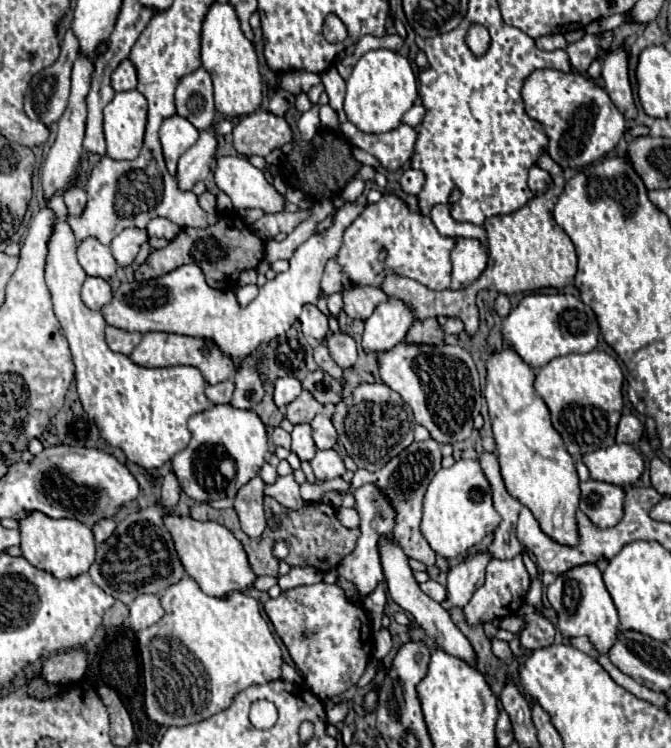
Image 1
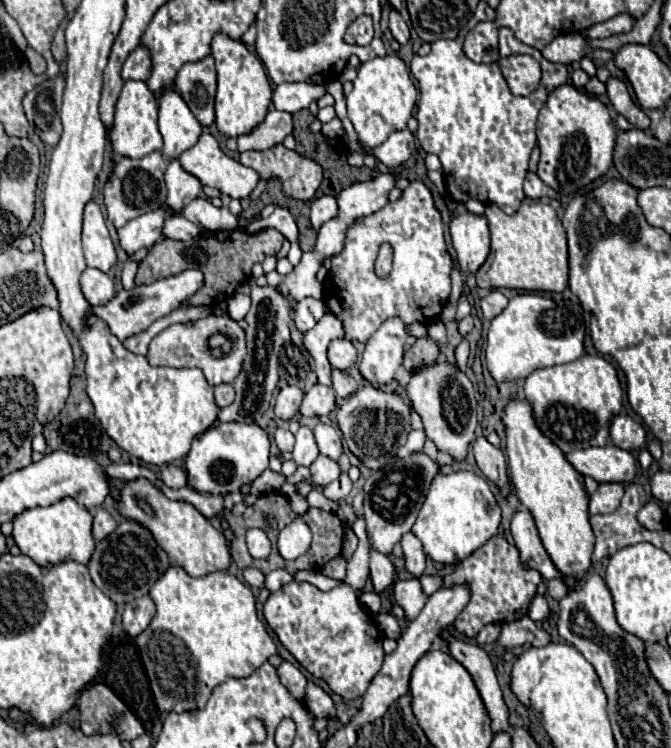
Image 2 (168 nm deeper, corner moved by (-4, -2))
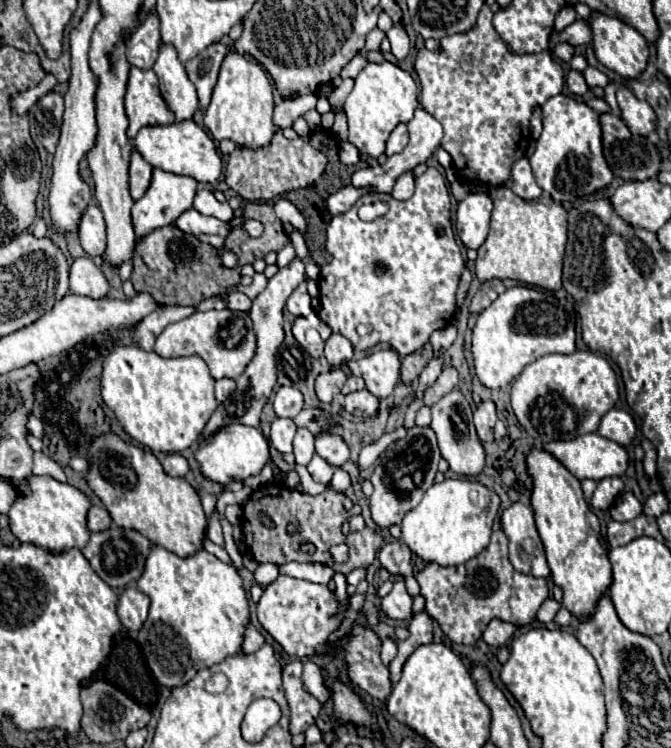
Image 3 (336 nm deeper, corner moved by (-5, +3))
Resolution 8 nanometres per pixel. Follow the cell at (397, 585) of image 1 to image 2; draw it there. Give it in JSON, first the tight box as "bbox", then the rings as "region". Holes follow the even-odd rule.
{"bbox":[439,628,511,732],"region":[[[441,628],[439,632],[441,640],[447,642],[451,656],[461,662],[467,672],[473,676],[475,686],[485,702],[485,708],[491,716],[491,728],[493,732],[501,732],[501,730],[511,730],[509,722],[507,722],[507,706],[503,702],[497,678],[495,678],[495,670],[493,664],[487,656],[487,652],[483,648],[479,648],[477,644],[467,644],[465,640],[459,640],[453,636],[453,632],[449,632],[449,628]]]}

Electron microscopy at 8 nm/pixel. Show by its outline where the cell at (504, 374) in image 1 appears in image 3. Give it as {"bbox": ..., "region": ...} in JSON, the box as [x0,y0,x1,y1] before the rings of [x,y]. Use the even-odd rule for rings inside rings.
{"bbox":[528,449,612,621],"region":[[[534,449],[528,455],[528,473],[534,479],[532,509],[536,515],[536,527],[546,547],[548,567],[552,569],[552,581],[564,593],[562,605],[578,619],[588,621],[598,607],[598,601],[612,583],[612,565],[606,557],[602,543],[598,517],[582,495],[580,481],[552,455],[542,449]]]}

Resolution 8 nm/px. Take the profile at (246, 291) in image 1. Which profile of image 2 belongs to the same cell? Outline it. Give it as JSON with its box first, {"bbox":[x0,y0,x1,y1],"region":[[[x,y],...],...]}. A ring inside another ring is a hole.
{"bbox":[227,292,251,320],"region":[[[235,292],[229,302],[227,302],[227,308],[229,308],[229,316],[233,320],[243,320],[251,308],[251,298],[241,294],[241,292]]]}

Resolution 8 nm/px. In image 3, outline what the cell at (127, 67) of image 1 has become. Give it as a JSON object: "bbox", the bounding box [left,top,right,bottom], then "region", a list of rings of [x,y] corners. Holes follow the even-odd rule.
{"bbox":[126,7,160,69],"region":[[[152,7],[144,23],[126,41],[126,59],[140,69],[152,69],[160,45],[160,19],[156,7]]]}

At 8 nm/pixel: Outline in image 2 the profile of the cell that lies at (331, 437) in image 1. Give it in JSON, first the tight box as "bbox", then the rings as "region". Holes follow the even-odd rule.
{"bbox":[315,422,343,460],"region":[[[319,422],[315,426],[315,440],[317,440],[317,446],[319,446],[319,452],[337,460],[343,452],[343,446],[341,446],[341,432],[337,430],[337,426],[329,424],[329,422]]]}

